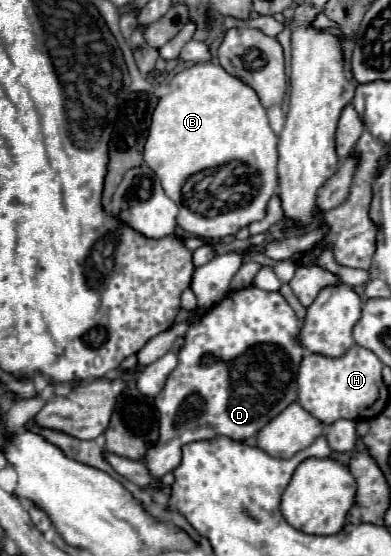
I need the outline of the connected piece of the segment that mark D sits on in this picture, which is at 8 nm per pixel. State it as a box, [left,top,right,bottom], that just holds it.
[144,285,304,477]

